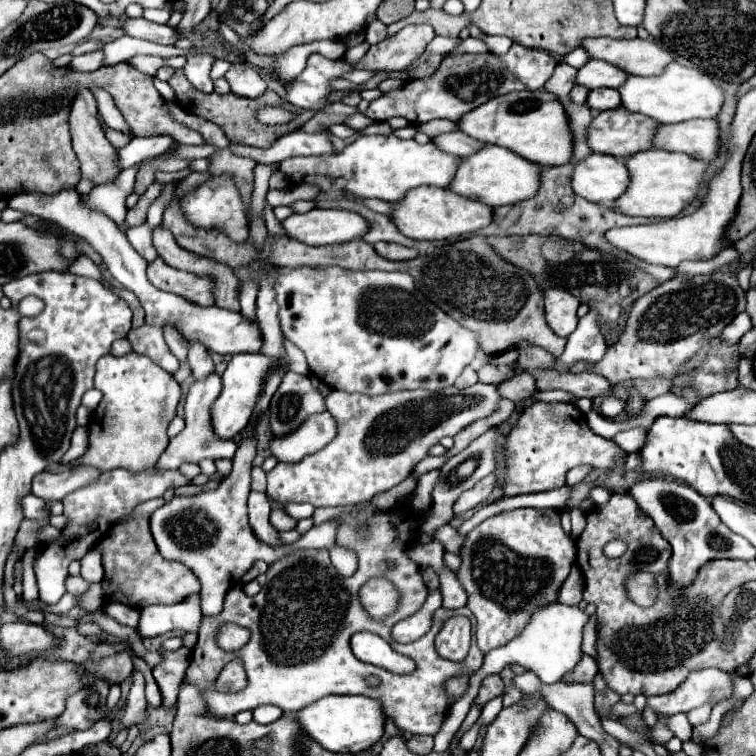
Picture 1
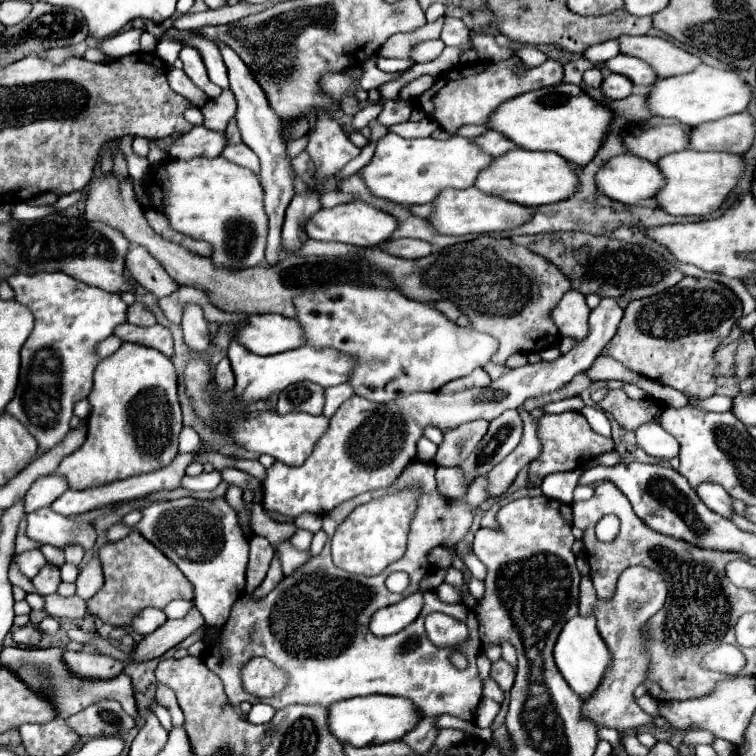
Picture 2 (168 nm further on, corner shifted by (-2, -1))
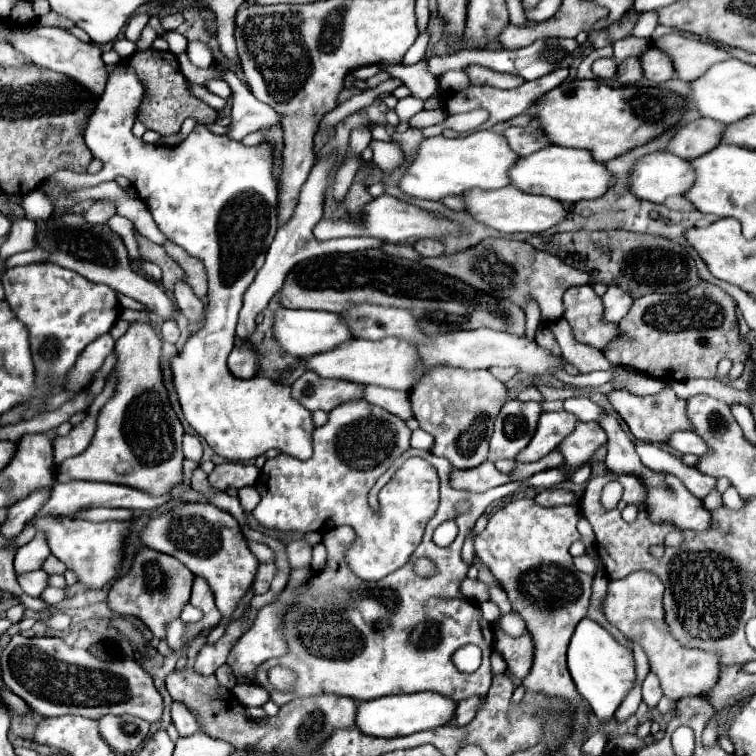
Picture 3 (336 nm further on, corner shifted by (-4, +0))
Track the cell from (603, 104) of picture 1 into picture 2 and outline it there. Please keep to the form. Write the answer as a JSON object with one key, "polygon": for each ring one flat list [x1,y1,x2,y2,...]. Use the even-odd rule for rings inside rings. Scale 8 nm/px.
{"polygon":[[608,72,604,82,602,82,602,90,610,100,622,100,626,96,632,94,632,80,624,74,616,74,616,72]]}

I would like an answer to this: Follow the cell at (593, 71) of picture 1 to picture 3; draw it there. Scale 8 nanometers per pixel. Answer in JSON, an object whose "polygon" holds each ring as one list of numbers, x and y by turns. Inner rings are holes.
{"polygon":[[656,47,646,49,640,57,640,63,642,63,644,77,654,83,664,83,674,77,674,67,672,67,670,59,662,51,658,51]]}

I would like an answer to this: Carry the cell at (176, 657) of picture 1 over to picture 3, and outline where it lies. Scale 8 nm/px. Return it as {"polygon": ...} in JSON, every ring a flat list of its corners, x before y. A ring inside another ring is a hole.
{"polygon":[[174,701,174,703,172,703,172,707,170,707,170,711,172,711,172,721,174,721,174,725,176,725,176,729,178,729,178,733,180,733,182,737,184,737,184,735,192,735,192,733,200,731,196,717,188,711,188,707,186,707,186,705,182,705,182,703]]}

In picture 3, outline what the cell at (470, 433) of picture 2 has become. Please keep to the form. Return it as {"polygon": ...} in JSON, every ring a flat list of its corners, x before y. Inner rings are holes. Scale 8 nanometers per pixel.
{"polygon":[[436,367,418,383,418,387,410,391,414,419,418,419,420,427,434,437,432,453,448,459,456,469,470,469,486,461,492,425,504,405,504,399,506,399,504,383,498,381,488,369,466,371,466,369,454,369,454,367]]}

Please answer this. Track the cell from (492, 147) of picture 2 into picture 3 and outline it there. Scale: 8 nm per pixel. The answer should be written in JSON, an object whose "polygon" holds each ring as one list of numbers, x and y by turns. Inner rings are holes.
{"polygon":[[528,125,528,127,510,127,502,135,506,137,510,149,514,153,518,153,520,157,526,157,526,155,530,155,530,153,550,145,546,135,542,135,542,131,538,127,534,127,534,125]]}

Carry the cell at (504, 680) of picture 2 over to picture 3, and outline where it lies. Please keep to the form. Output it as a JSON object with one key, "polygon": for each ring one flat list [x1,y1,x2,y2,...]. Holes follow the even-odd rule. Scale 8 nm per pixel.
{"polygon":[[502,631,494,633,496,649,502,653,508,673,516,679,524,679,532,667,532,639,528,633,524,633,518,639,512,639,504,635]]}

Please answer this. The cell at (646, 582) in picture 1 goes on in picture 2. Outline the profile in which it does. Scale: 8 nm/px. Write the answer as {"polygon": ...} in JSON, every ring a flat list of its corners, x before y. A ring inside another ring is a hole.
{"polygon":[[630,566,622,572,622,578,618,578,616,594,610,600,600,600,596,596,596,590,592,586,590,578,582,578,580,582,580,616,594,616,600,628,600,634,604,636,604,642,608,644,612,652,612,668,608,670,608,676,604,676,604,684,600,684,598,692,594,692,592,700,586,700,584,714,592,718,598,724,606,724,608,728,614,728,618,732,628,728,642,728,646,724,652,724,654,718,640,710,640,706,634,702,634,688,640,686,648,678,650,668,650,654,646,650,644,642,644,626,646,622,664,606,666,600,666,582,664,578,650,568,644,566]]}

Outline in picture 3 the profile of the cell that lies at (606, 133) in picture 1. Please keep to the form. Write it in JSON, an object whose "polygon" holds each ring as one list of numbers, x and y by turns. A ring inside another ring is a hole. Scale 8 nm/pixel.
{"polygon":[[714,119,690,121,690,123,678,127,678,131,668,141,666,151,682,157,686,161,696,159,696,157,708,153,714,145,720,143,724,127,726,125,716,123]]}

